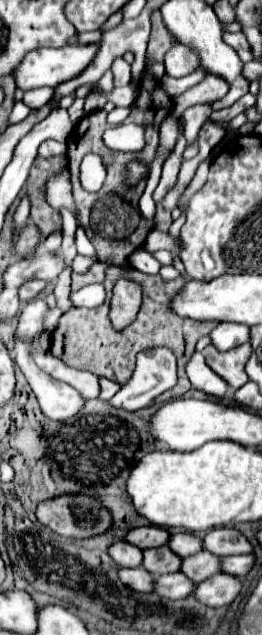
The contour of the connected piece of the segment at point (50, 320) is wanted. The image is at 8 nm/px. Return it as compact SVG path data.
M34 298L32 302L28 302L22 308L22 316L20 316L20 324L18 324L18 332L16 336L24 336L26 342L32 348L32 338L38 330L42 328L54 328L58 324L60 318L60 310L48 310L44 298Z

